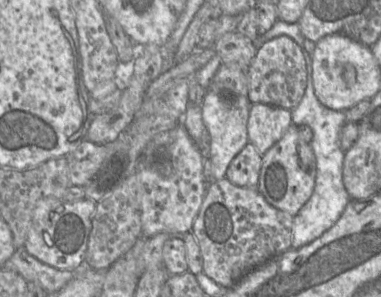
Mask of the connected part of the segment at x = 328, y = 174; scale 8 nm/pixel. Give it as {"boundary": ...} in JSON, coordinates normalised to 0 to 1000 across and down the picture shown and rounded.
{"boundary":[[[730,64],[717,91],[698,111],[680,118],[669,141],[677,155],[738,118],[766,128],[787,155],[801,192],[806,286],[787,347],[764,370],[764,391],[772,421],[806,421],[819,434],[822,461],[814,492],[829,532],[829,599],[822,650],[811,673],[769,731],[769,805],[764,835],[780,838],[832,805],[866,771],[895,731],[908,690],[921,673],[900,616],[906,512],[898,508],[890,485],[890,458],[900,421],[908,414],[908,387],[906,374],[885,374],[853,360],[832,333],[819,269],[816,182],[798,162],[801,128],[787,104],[782,77],[753,77]]]}

